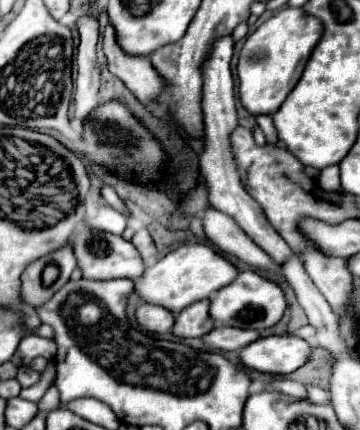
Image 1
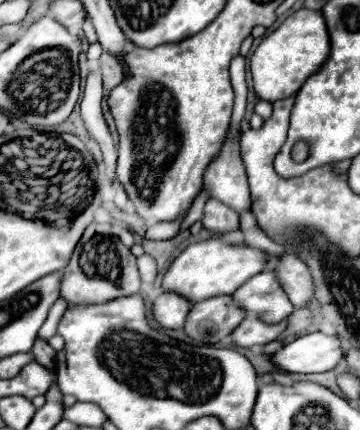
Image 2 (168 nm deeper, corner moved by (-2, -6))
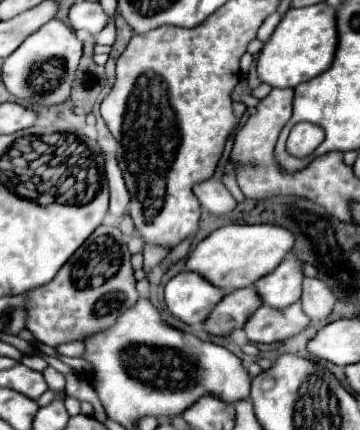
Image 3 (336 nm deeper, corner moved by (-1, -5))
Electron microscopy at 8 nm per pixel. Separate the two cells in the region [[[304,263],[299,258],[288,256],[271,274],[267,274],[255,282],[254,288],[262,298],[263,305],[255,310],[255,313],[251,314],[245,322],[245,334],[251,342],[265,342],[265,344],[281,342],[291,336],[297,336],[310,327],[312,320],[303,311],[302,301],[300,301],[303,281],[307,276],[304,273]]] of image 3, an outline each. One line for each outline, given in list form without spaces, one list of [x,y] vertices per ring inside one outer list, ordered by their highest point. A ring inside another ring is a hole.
[[[288,256],[279,263],[271,274],[263,276],[254,284],[263,304],[277,310],[284,310],[291,304],[300,301],[303,291],[304,261]]]
[[[297,301],[284,310],[263,304],[245,322],[245,334],[251,342],[281,342],[304,332],[312,320],[303,311],[302,301]]]

